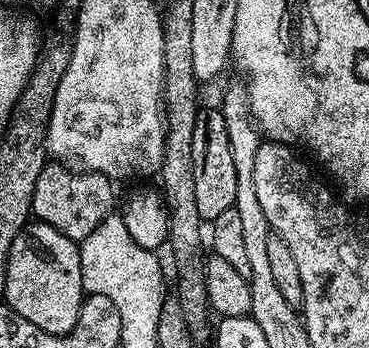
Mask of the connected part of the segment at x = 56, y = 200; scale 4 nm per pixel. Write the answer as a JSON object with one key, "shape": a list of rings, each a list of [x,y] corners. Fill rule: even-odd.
{"shape":[[[50,161],[40,177],[36,177],[30,210],[37,222],[52,225],[52,229],[60,229],[64,237],[81,241],[115,210],[114,187],[115,184],[106,175]]]}

